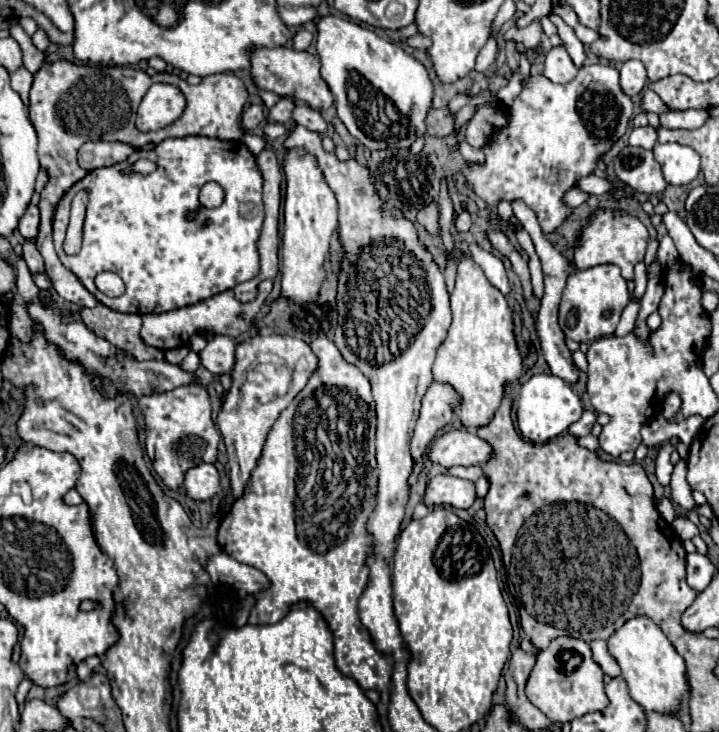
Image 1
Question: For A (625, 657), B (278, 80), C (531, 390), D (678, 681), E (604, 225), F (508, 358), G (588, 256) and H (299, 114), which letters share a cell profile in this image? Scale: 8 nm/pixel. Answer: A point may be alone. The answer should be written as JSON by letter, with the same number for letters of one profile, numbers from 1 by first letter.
{"A":1,"B":2,"C":3,"D":1,"E":4,"F":5,"G":4,"H":6}

